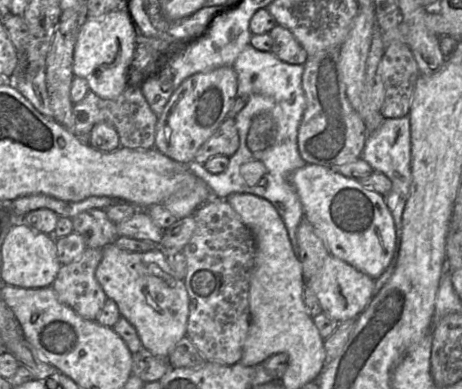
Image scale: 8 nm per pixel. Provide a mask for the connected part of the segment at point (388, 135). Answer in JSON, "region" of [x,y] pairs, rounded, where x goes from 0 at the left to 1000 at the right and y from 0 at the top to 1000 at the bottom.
{"region":[[[879,296],[866,303],[831,303],[825,324],[812,339],[794,350],[779,406],[792,414],[807,440],[833,447],[848,468],[848,486],[833,506],[833,517],[855,568],[855,643],[866,648],[872,553],[892,470],[890,339],[885,298]]]}

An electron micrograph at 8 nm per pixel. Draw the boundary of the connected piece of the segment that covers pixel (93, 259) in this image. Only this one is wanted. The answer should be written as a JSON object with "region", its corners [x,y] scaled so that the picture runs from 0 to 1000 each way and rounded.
{"region":[[[188,638],[169,666],[132,684],[110,733],[128,774],[186,823],[210,823],[234,769],[206,710],[221,658],[219,638]]]}

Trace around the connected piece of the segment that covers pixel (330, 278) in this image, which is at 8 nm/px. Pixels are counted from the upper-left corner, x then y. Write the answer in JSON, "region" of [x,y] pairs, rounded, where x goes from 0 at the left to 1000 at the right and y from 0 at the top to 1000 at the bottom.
{"region":[[[716,653],[706,661],[699,684],[686,704],[662,722],[662,735],[688,766],[697,802],[714,820],[736,830],[773,817],[812,761],[810,715]]]}

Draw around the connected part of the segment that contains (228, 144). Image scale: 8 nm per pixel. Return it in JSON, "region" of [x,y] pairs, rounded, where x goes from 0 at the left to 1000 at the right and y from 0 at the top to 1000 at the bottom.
{"region":[[[489,301],[468,337],[429,383],[420,414],[442,427],[452,409],[465,401],[498,406],[515,378],[517,352],[509,308]]]}

